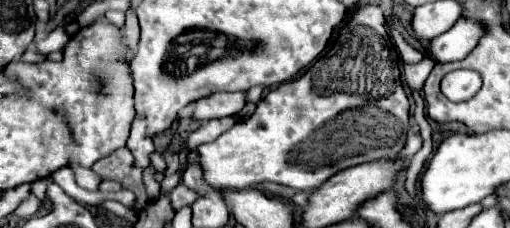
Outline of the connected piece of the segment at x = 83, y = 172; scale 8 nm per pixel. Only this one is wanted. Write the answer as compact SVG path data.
M75 166L73 170L75 170L77 184L79 184L81 188L89 191L97 190L97 186L99 186L99 182L101 182L101 178L99 178L97 174L93 174L89 168L79 168L79 166Z

